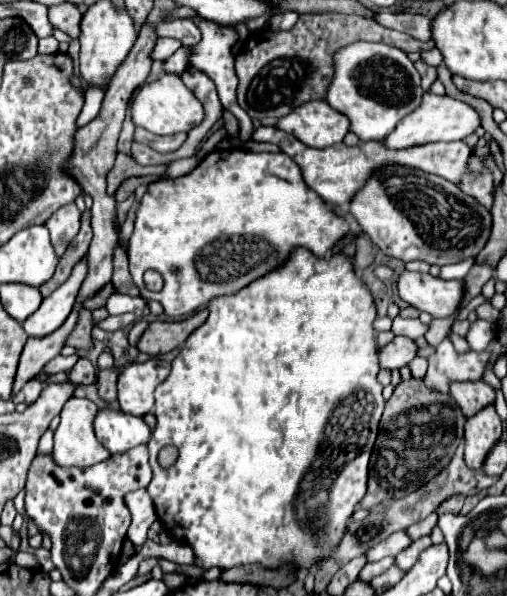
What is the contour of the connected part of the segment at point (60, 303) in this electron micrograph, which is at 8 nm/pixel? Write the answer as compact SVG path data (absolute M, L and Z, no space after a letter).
M82 260L74 268L72 276L60 288L56 288L48 298L44 298L40 308L22 322L22 328L30 338L48 336L54 330L58 330L58 326L64 324L68 314L72 312L78 290L84 282L84 274L86 274L86 260Z

